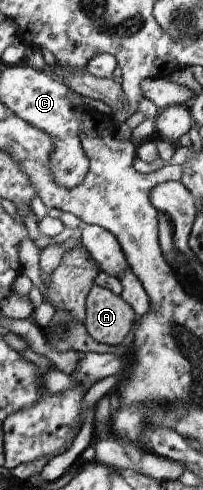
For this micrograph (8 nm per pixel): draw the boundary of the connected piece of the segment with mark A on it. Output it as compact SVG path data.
M92 286L85 300L85 328L90 337L110 347L120 345L138 320L137 313L111 290Z

